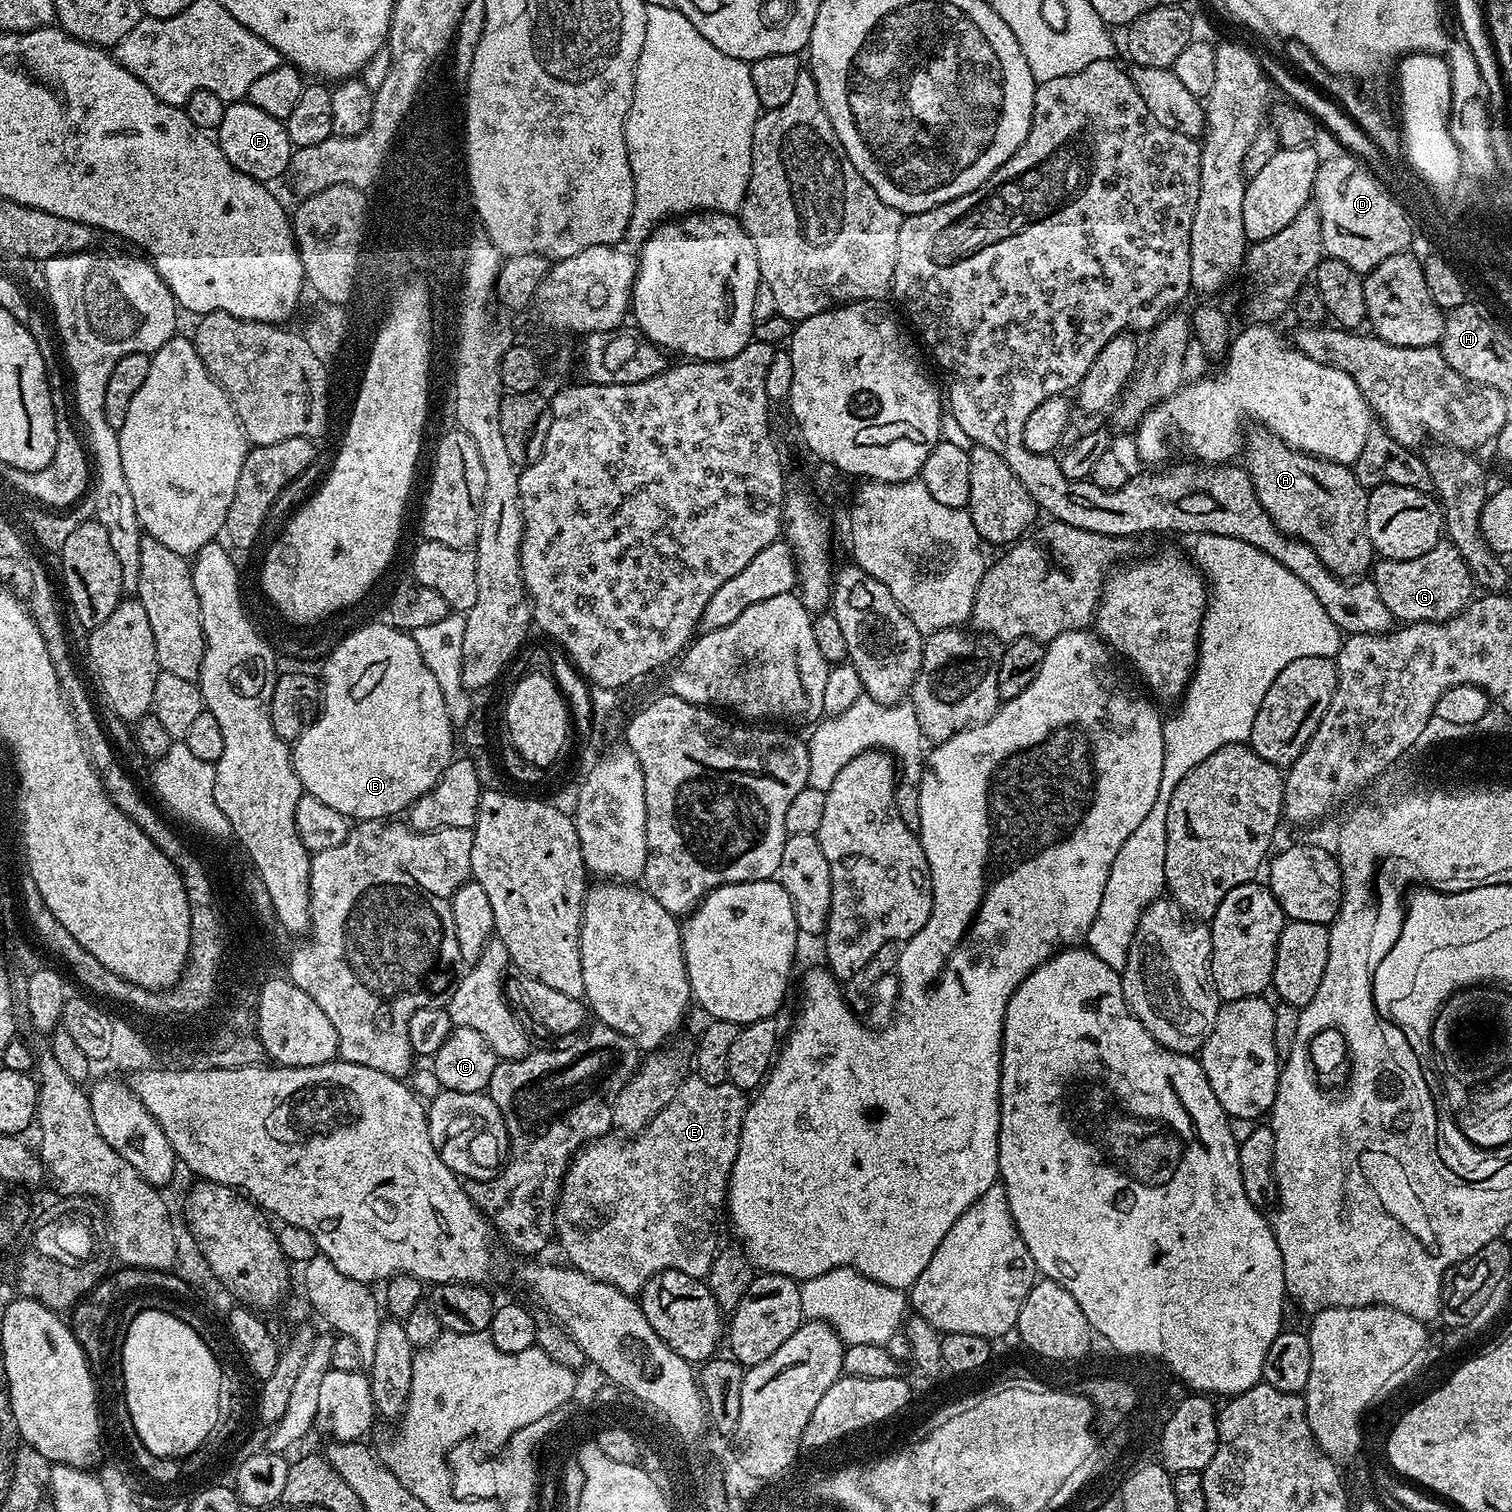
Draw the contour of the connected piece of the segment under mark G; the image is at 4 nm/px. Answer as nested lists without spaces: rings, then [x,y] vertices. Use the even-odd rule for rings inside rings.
[[[1441,538],[1434,550],[1426,550],[1426,554],[1418,554],[1418,558],[1377,559],[1370,578],[1375,582],[1382,602],[1386,602],[1386,610],[1390,610],[1397,621],[1409,624],[1441,624],[1457,616],[1474,596],[1472,571],[1466,566],[1462,554],[1458,554],[1456,547],[1447,538]]]

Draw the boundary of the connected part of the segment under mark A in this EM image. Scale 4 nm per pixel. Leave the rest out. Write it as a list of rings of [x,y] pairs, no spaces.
[[[1263,425],[1252,428],[1242,444],[1242,464],[1254,482],[1258,500],[1275,525],[1311,546],[1324,567],[1336,576],[1363,575],[1376,556],[1366,526],[1369,491],[1358,482],[1351,467],[1290,448]]]

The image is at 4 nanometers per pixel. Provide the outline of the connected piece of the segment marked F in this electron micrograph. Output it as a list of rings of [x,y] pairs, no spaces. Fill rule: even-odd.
[[[232,102],[225,107],[222,122],[215,129],[214,139],[224,157],[235,168],[261,182],[273,182],[279,176],[281,179],[288,171],[288,163],[294,151],[285,121],[270,118],[270,114],[247,102]]]

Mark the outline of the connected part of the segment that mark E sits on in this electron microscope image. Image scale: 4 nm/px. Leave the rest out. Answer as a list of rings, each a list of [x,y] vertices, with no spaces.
[[[695,1074],[689,1075],[684,1084],[670,1098],[658,1115],[649,1124],[635,1133],[631,1137],[629,1144],[623,1144],[615,1135],[607,1134],[600,1139],[593,1140],[592,1143],[584,1145],[572,1157],[571,1164],[568,1165],[568,1172],[563,1177],[563,1184],[560,1188],[560,1196],[556,1206],[556,1231],[555,1239],[560,1240],[564,1247],[564,1252],[568,1255],[567,1263],[571,1267],[577,1268],[582,1274],[594,1278],[598,1282],[612,1284],[618,1290],[622,1290],[626,1295],[635,1297],[644,1288],[647,1280],[654,1274],[665,1272],[666,1270],[678,1270],[682,1274],[690,1274],[697,1278],[707,1277],[712,1259],[717,1254],[716,1245],[716,1215],[723,1213],[728,1199],[728,1173],[732,1170],[732,1163],[738,1154],[738,1142],[740,1141],[740,1131],[744,1121],[744,1109],[746,1107],[746,1093],[733,1084],[711,1084],[702,1082],[702,1078]]]

